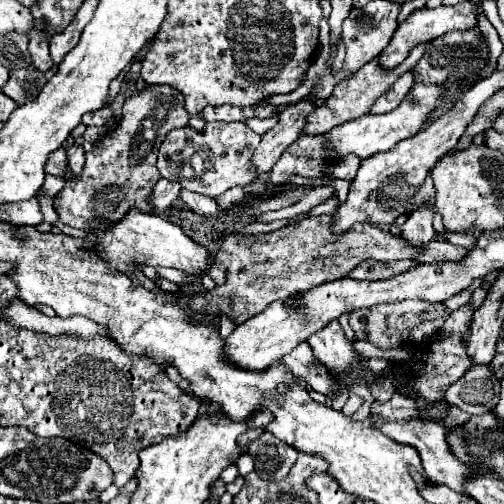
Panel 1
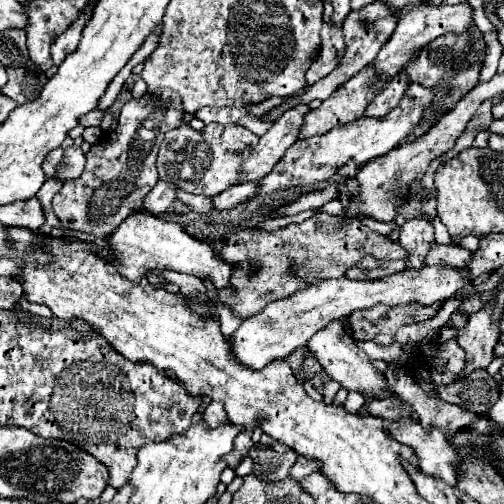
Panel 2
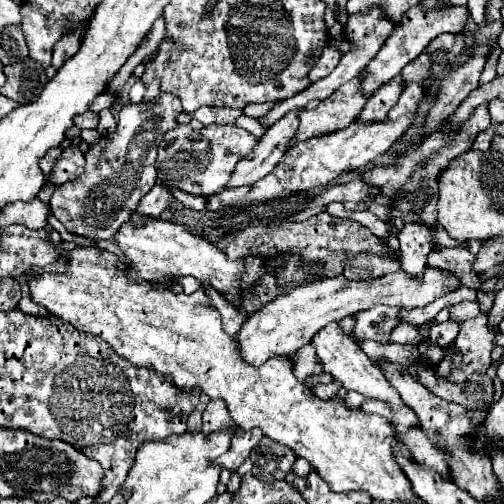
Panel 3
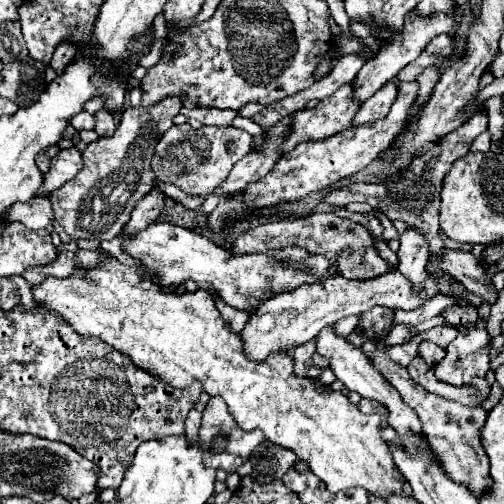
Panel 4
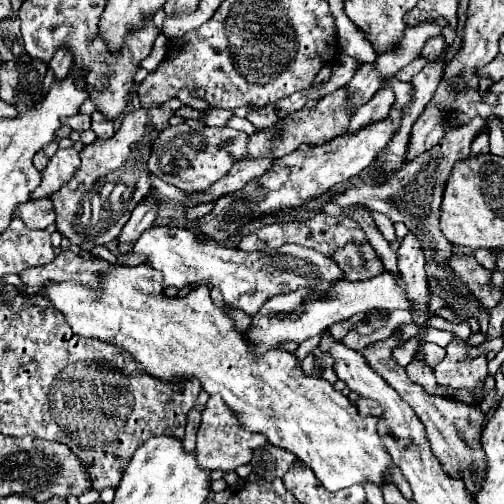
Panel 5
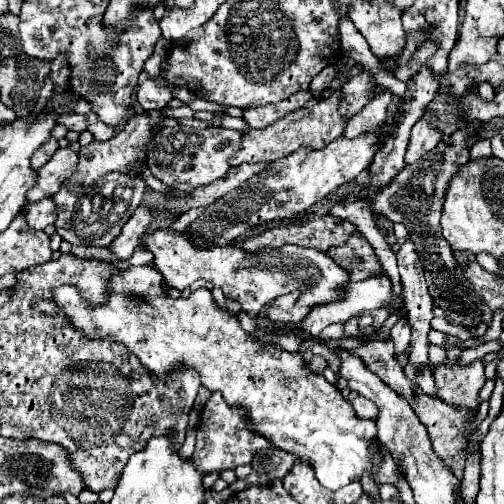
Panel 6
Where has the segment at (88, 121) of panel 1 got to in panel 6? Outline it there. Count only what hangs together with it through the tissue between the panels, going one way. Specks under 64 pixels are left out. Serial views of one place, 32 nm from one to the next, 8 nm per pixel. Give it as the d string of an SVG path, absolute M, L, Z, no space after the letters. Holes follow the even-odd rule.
M66 114L66 116L62 116L62 124L68 130L76 130L76 132L84 132L88 128L86 126L86 116L80 116L80 114Z

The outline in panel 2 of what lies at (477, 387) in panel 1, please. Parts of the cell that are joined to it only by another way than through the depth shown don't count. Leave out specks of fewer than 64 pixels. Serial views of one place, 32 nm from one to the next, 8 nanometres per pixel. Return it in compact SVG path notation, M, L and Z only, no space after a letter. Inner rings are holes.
M486 370L470 372L462 380L440 386L438 394L442 400L448 400L450 404L460 404L460 408L468 408L468 412L476 414L486 414L500 396L494 376L490 376Z

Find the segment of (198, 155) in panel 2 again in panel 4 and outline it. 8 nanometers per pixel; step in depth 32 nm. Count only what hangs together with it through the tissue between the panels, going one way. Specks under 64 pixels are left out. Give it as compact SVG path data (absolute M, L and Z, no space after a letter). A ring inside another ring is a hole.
M190 124L172 126L156 144L156 154L152 158L152 170L162 182L170 182L194 196L208 196L214 192L216 184L228 178L228 172L236 164L236 152L250 152L252 136L234 126L202 126L194 130Z

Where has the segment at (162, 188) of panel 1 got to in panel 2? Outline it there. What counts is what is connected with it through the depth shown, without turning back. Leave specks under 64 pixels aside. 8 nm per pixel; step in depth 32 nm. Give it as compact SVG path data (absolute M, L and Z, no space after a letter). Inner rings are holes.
M158 180L158 184L150 190L150 194L146 196L146 210L152 214L162 214L174 200L176 200L176 184Z

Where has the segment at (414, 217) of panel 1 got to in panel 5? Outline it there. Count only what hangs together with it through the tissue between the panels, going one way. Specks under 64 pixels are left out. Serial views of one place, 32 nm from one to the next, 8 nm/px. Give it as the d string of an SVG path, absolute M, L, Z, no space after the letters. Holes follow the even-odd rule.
M408 232L400 240L398 248L398 272L408 284L408 298L414 300L414 312L418 316L418 324L426 322L426 308L428 308L428 286L426 286L426 256L422 242Z

